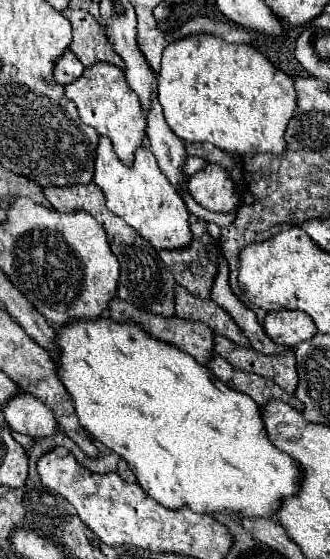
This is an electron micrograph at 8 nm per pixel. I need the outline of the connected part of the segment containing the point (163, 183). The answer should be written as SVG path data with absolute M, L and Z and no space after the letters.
M100 137L94 161L94 183L104 191L108 209L122 217L130 227L134 227L156 249L180 249L192 241L188 209L180 193L160 171L158 161L148 145L136 149L132 165L124 165L112 149L112 141L108 141L108 137Z

